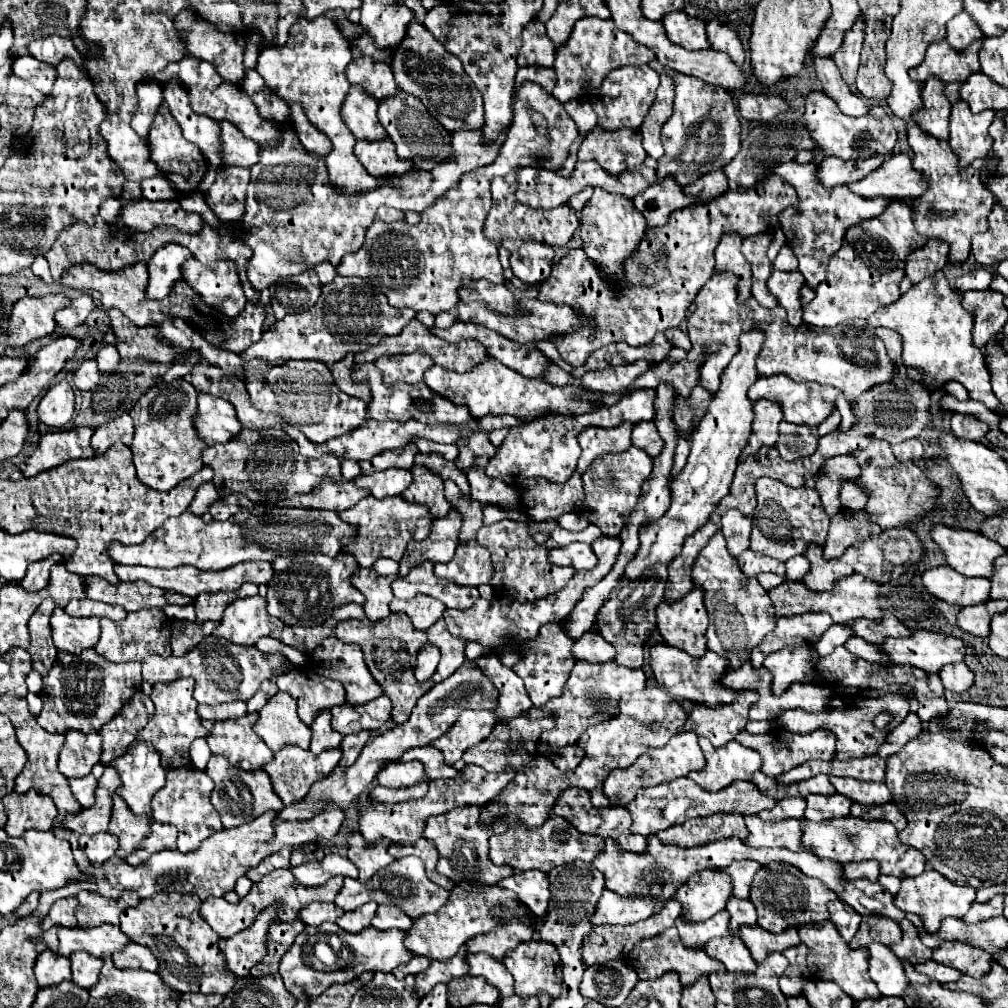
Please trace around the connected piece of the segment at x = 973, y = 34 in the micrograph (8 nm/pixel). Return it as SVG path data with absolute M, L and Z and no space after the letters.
M961 12L955 18L951 18L951 22L947 22L947 42L957 50L963 50L981 36L983 36L981 28L967 12Z

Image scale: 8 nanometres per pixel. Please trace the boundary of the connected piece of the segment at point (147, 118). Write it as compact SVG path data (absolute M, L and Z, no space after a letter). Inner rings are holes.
M147 80L137 84L137 110L131 120L131 128L145 138L149 134L149 126L159 110L159 102L163 102L163 90L157 80Z

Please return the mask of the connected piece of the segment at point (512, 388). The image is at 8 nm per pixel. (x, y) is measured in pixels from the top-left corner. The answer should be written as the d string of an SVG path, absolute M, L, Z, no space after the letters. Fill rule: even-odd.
M495 358L483 360L481 364L477 364L465 374L451 372L435 364L425 372L423 382L429 386L433 394L453 402L455 406L467 406L471 416L477 416L477 418L483 414L511 414L523 422L531 422L535 420L535 414L539 414L539 410L555 410L559 414L583 414L587 410L599 408L597 404L591 404L591 402L579 402L579 394L587 394L589 390L581 390L575 386L559 388L559 386L547 384L541 378L525 378L523 374L507 366L499 366Z

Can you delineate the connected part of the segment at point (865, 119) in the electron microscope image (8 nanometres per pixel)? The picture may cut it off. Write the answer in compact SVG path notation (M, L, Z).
M811 92L807 96L805 122L811 130L811 138L817 142L817 152L825 156L837 156L841 160L849 158L869 158L873 154L891 154L897 142L897 132L891 124L891 118L881 106L871 106L869 112L861 118L845 116L833 98L827 98L823 92Z

